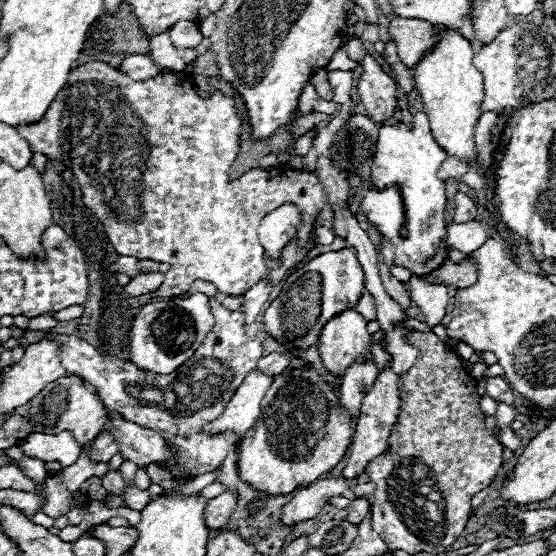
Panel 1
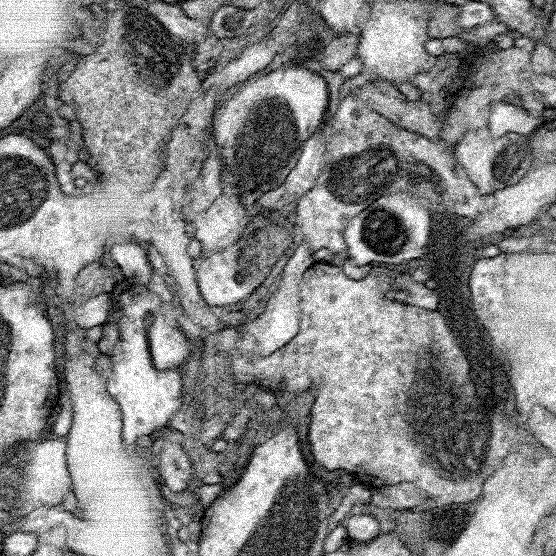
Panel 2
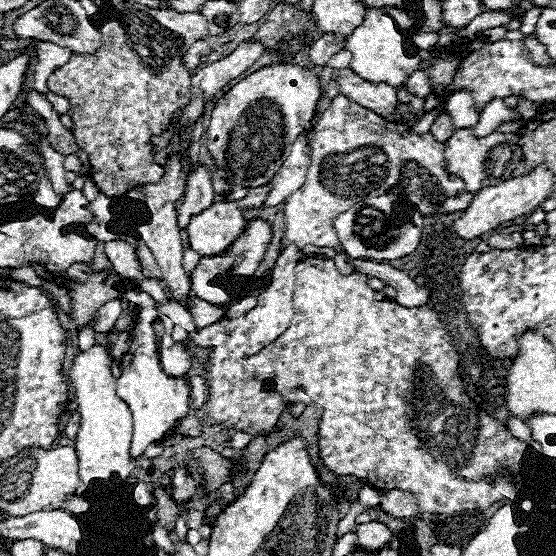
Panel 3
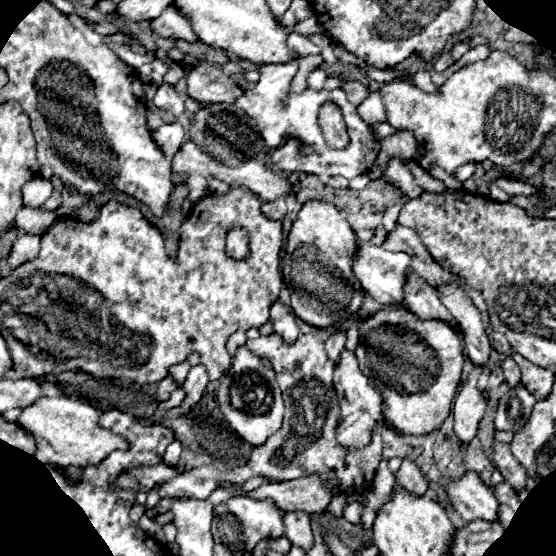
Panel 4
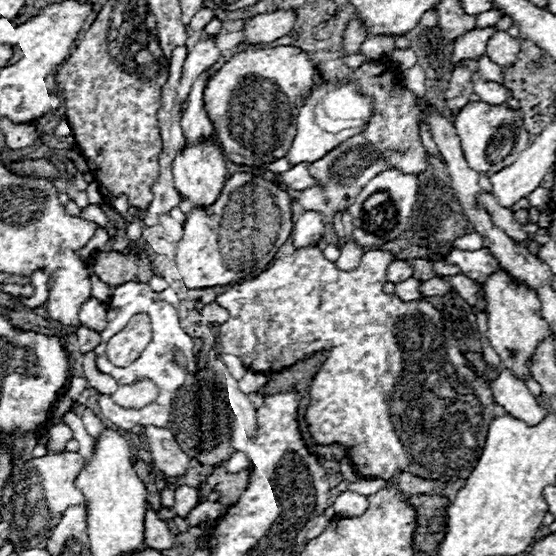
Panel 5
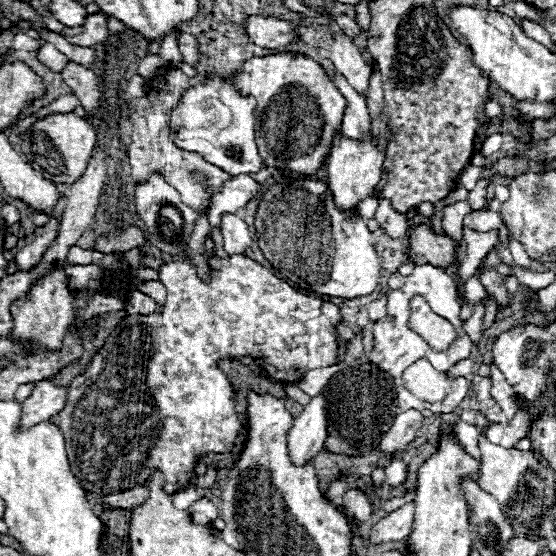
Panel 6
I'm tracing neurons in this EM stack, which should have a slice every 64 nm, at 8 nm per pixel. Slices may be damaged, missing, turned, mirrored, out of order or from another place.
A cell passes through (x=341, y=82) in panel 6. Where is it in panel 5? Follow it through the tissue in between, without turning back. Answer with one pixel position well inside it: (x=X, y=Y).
(x=196, y=125)

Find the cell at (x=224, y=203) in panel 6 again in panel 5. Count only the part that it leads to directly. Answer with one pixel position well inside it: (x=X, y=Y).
(x=297, y=178)

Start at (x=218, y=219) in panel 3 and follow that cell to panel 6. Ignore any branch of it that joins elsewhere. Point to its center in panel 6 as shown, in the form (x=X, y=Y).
(x=353, y=168)

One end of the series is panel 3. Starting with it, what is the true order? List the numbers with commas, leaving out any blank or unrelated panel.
3, 2, 1, 4, 5, 6

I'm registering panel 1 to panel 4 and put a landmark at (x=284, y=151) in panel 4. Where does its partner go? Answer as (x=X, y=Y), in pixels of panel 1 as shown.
(x=379, y=201)

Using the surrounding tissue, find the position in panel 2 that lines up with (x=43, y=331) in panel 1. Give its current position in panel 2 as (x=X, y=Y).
(x=515, y=235)

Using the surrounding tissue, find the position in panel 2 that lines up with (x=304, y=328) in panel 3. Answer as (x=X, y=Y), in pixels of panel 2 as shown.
(x=314, y=333)

